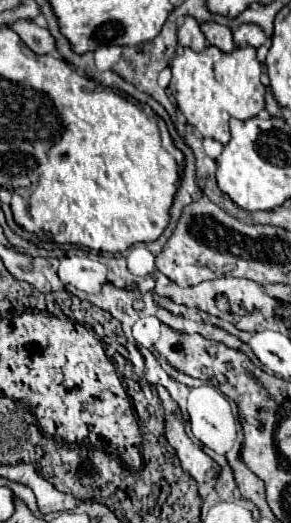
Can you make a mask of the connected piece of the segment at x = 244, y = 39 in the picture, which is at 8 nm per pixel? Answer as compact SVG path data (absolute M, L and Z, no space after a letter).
M242 24L238 30L234 30L234 44L238 48L242 46L260 48L264 42L266 42L266 34L256 24Z

